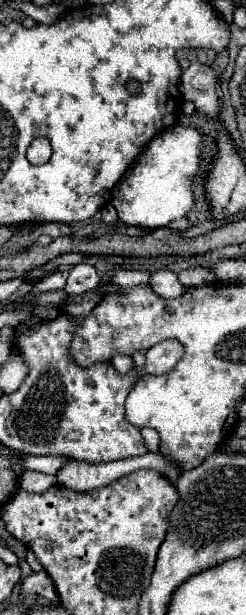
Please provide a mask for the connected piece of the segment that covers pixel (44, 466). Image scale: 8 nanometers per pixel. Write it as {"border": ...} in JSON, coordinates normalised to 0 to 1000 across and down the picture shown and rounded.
{"border":[[[89,738],[98,748],[114,748],[114,764],[146,764],[146,767],[179,767],[179,771],[211,771],[228,767],[228,761],[244,761],[244,754],[260,754],[260,741],[114,741]]]}

